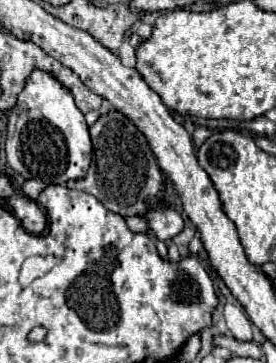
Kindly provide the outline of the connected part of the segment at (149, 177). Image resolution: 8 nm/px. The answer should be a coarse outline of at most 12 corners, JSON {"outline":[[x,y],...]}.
{"outline":[[119,111],[89,131],[91,167],[67,187],[123,217],[147,213],[163,175]]}

